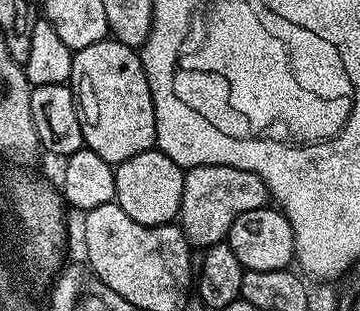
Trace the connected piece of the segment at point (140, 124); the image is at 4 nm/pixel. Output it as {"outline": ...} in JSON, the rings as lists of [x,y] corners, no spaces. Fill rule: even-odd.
{"outline":[[[112,36],[87,44],[87,48],[73,55],[69,82],[77,95],[83,143],[88,150],[116,164],[156,147],[155,104],[151,100],[151,88],[147,84],[140,53],[134,47]]]}

